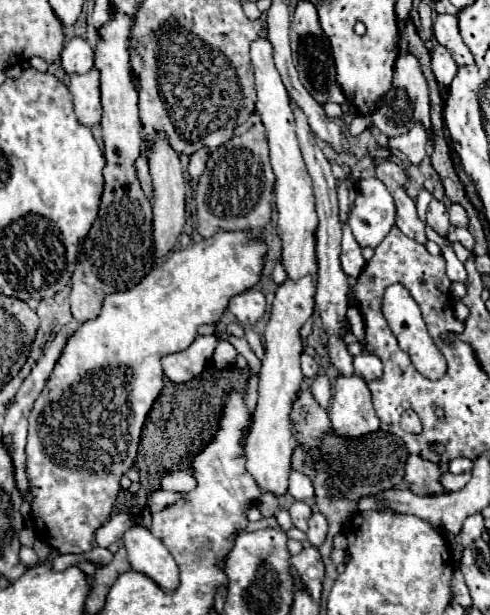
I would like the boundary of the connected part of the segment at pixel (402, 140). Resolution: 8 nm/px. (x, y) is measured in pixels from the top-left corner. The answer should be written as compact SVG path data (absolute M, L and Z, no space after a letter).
M415 123L413 129L405 135L401 135L396 139L387 137L383 133L379 133L375 127L371 127L373 135L375 135L376 141L383 148L399 149L401 153L407 155L407 159L413 163L413 165L421 165L421 161L425 159L427 151L425 151L425 145L429 143L427 139L427 133L423 129L421 123Z

